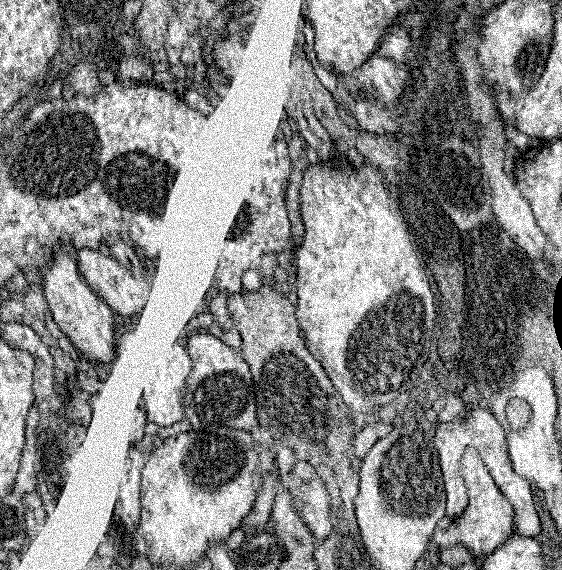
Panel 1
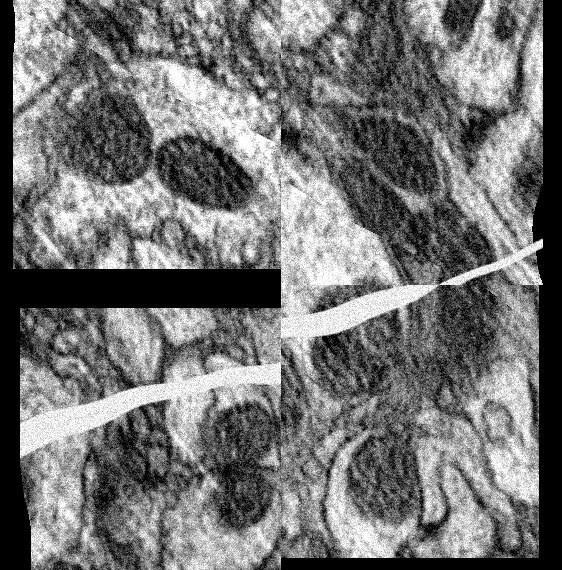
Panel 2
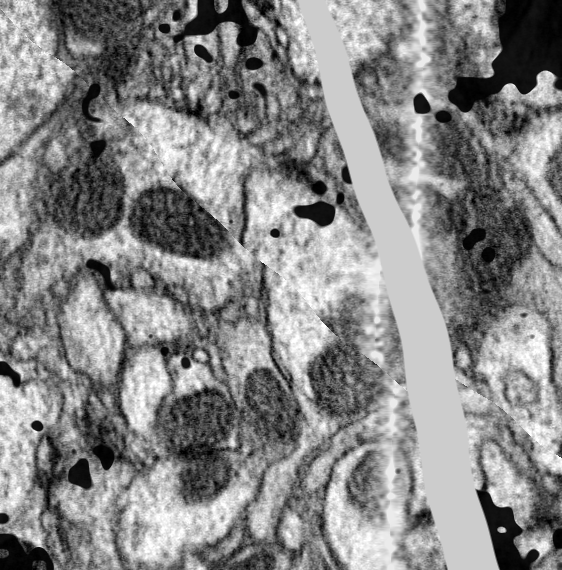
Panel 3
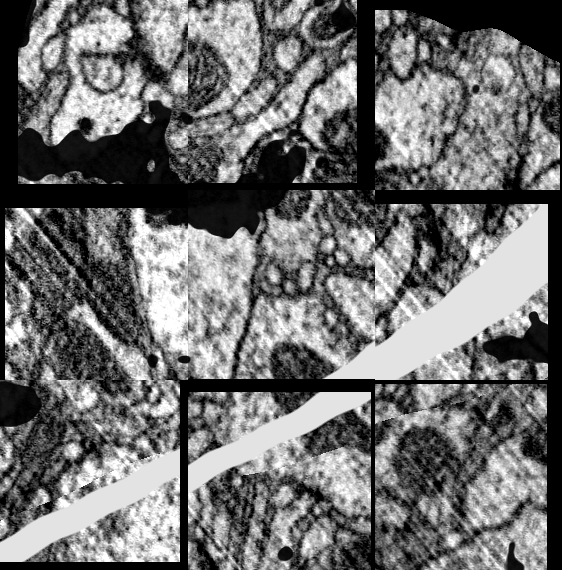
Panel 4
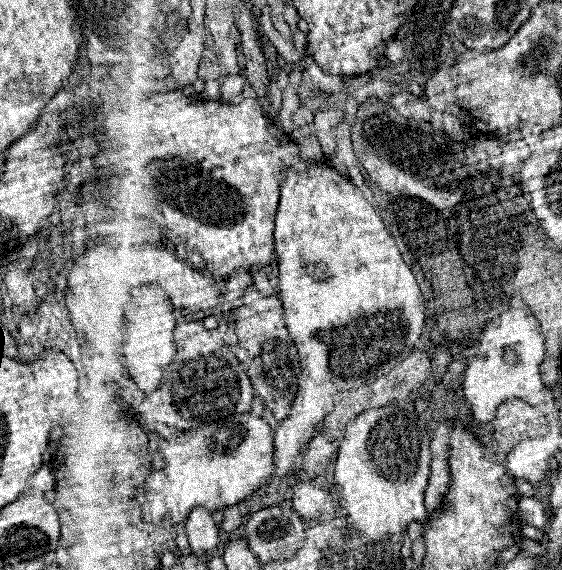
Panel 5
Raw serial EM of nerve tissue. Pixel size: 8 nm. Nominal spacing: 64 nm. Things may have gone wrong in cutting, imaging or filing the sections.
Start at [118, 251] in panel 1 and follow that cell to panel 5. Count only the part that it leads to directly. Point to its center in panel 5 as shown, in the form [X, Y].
[147, 231]

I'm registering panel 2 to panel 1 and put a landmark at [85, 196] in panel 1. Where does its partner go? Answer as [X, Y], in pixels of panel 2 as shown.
[139, 182]

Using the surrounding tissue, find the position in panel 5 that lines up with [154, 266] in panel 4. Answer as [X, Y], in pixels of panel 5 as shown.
[383, 262]

